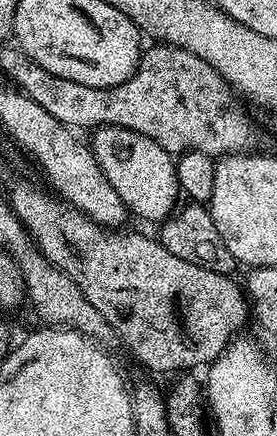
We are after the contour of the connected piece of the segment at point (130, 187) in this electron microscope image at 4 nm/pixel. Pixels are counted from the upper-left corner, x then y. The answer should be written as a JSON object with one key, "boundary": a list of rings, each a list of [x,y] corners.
{"boundary":[[[101,125],[90,134],[89,144],[97,167],[101,167],[105,179],[109,179],[109,187],[121,195],[121,203],[132,218],[162,223],[175,212],[181,201],[175,174],[176,158],[165,151],[161,143],[132,129]]]}

